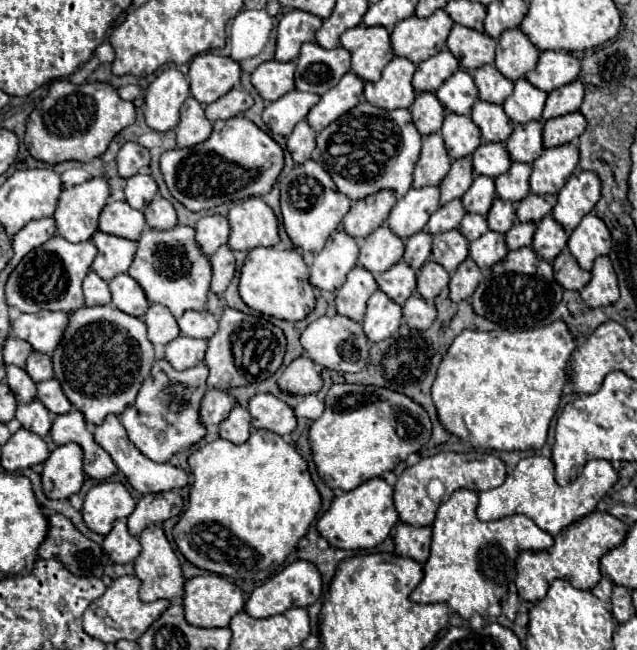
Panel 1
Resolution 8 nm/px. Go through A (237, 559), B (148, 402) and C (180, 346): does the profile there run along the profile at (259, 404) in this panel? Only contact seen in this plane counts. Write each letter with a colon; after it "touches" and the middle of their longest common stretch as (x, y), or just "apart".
A: touches (272, 431)
B: apart
C: apart

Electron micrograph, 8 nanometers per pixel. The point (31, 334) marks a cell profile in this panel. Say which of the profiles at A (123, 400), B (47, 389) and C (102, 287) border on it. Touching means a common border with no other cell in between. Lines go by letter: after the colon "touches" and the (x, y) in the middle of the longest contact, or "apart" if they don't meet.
A: touches (62, 336)
B: apart
C: apart

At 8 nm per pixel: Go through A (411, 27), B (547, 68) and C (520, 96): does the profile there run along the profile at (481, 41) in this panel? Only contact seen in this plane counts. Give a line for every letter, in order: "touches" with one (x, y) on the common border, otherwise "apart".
A: touches (448, 36)
B: apart
C: apart

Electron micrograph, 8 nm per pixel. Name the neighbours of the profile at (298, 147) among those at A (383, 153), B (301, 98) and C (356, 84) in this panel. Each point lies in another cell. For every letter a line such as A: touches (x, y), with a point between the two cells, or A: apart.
A: touches (315, 145)
B: touches (295, 127)
C: touches (311, 126)

